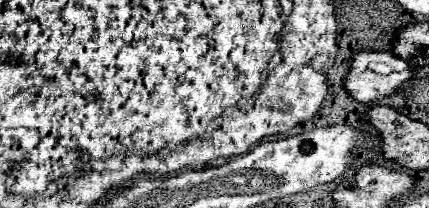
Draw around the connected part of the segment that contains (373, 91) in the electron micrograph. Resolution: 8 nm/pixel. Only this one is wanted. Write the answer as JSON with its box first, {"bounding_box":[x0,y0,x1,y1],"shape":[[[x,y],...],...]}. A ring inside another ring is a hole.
{"bounding_box":[344,50,412,104],"shape":[[[358,50],[358,52],[352,54],[350,70],[348,70],[346,78],[344,78],[344,88],[346,88],[346,92],[348,92],[354,100],[368,104],[368,102],[374,102],[374,100],[380,100],[380,98],[392,94],[396,88],[400,88],[400,86],[402,86],[406,80],[410,80],[410,78],[412,78],[412,70],[410,70],[408,62],[404,62],[404,60],[396,58],[396,56],[392,56],[392,52],[368,52],[368,50]],[[372,60],[388,64],[388,66],[390,66],[390,74],[384,76],[384,74],[370,72],[370,70],[368,70],[368,64],[370,64]]]}

